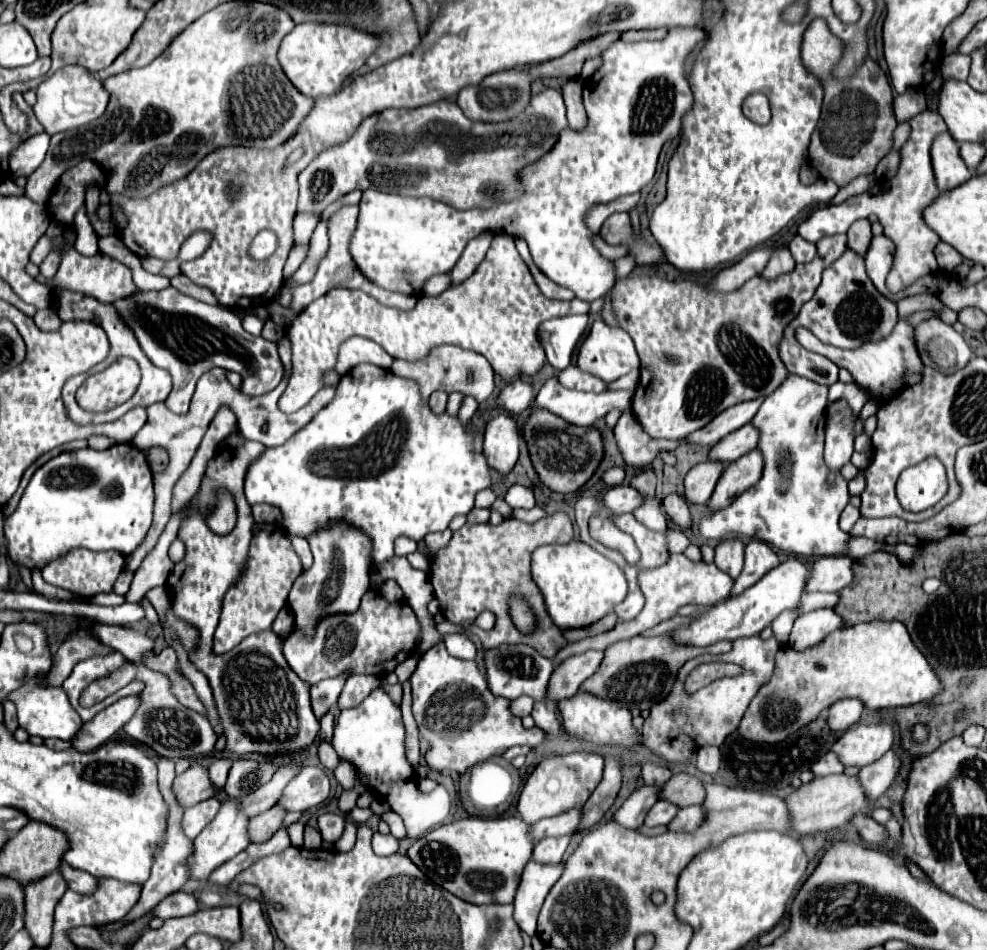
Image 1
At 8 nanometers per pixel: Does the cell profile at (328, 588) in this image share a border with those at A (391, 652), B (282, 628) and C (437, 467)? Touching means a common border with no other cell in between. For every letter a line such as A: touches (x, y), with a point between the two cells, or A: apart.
A: touches (329, 615)
B: touches (293, 617)
C: touches (352, 528)

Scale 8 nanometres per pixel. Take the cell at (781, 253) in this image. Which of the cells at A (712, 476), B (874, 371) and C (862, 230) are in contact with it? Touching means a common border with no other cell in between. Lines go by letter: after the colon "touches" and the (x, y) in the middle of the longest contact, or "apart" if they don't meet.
A: apart
B: apart
C: apart

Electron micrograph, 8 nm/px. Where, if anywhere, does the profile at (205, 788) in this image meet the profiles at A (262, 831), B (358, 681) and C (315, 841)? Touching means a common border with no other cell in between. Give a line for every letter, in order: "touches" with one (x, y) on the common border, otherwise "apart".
A: apart
B: apart
C: apart

